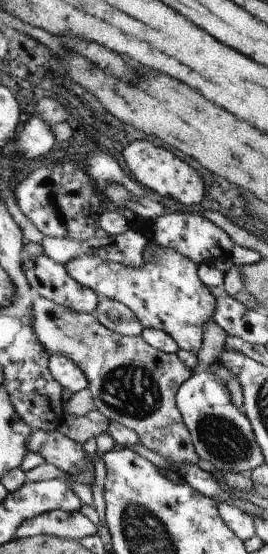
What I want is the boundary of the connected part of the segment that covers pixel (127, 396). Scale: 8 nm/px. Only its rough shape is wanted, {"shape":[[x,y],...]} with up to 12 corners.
{"shape":[[34,295],[33,330],[85,374],[96,410],[198,465],[176,353]]}

